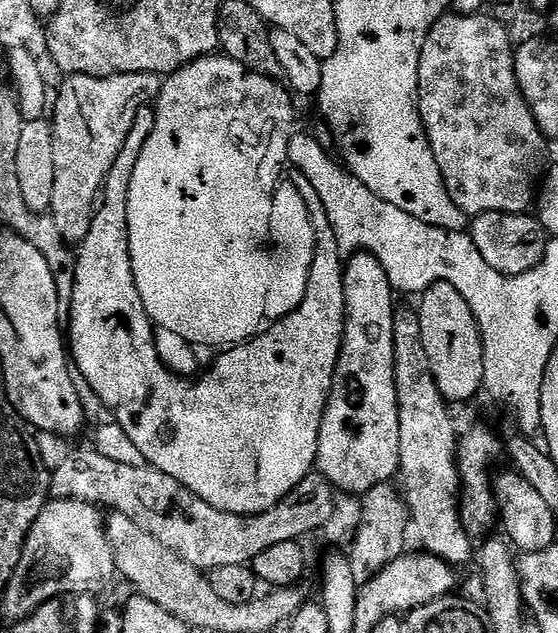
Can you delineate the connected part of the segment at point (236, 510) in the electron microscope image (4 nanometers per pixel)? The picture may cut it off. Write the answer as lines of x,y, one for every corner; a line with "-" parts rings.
151,106
143,107
138,109
138,117
134,117
134,125
130,129
130,133
126,137
126,145
122,145
122,153
118,153
118,157
114,160
114,165
110,165
110,173
106,177
104,182
104,189
102,192
102,198
99,200
98,206
96,208
96,214
92,216
92,224
90,225
90,233
86,233
83,243
79,246
79,249
75,252
76,257
76,284
74,285
74,293
72,294
72,301
70,304
70,310
72,310
72,335
70,331
70,359
74,364
75,370
78,372
79,378
85,379
88,382
88,387
95,398
100,399
104,402
104,410
115,422
120,424
120,427
125,430
126,436
130,437
131,441
134,443
135,448
142,453
145,464
149,467
156,467
162,473
167,475
173,475
174,481
178,481
186,489
190,489
190,493
194,493
198,497
202,497
202,501
206,501
214,509
219,511
225,511
226,513
234,513
235,515
257,515
262,513
266,509
270,509
274,505
278,505
278,501
282,501
287,497
292,491
296,490
296,486
305,479
307,475
313,474
315,465
316,465
316,450
318,449
318,433
320,432
320,426
322,425
322,417
324,416
324,410
328,404
328,394
332,391
332,378
336,372
336,362
340,356
340,340
344,338
344,310
346,309
346,301
344,300
344,263
342,262
342,257
338,253
338,247
334,241
334,233
330,229
330,221
326,217
326,209
322,209
322,201
318,201
314,197
309,198
308,209
310,221
313,225
313,231
316,234
316,255
312,259
312,267
308,270
308,288
304,294
304,298
299,300
295,304
296,308
285,317
281,323
276,323
268,332
265,330
263,332
264,339
261,337
253,337
247,340
246,345
236,345
231,348
232,355
222,355
226,353
220,353
220,356
216,359
216,371
208,371
204,375
204,387
187,387
185,380
181,376
177,375
176,372
168,370
168,367
165,363
160,360
160,354
156,348
156,337
154,334
154,324
151,319
149,319
146,309
142,305
142,297
138,293
138,285
134,281
134,269
132,268
132,258
130,257
130,245
128,244
128,191
130,189
130,177
134,177
134,165
138,165
138,157
142,153
142,149
146,145
146,141
150,137
150,133
154,129
154,121
156,120
156,112

